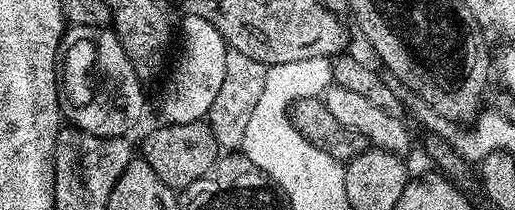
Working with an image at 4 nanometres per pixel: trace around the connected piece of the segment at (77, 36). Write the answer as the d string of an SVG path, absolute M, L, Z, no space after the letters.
M71 25L64 38L68 45L60 58L60 105L63 119L73 129L101 138L129 135L129 130L137 124L142 114L143 79L124 52L118 35L110 28Z

